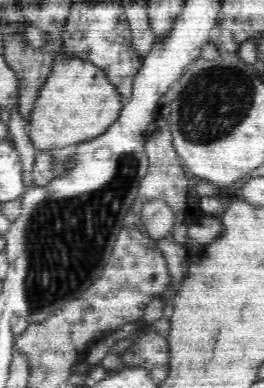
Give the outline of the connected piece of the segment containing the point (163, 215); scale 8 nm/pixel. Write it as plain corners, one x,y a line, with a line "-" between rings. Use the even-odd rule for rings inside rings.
156,198
147,201
142,206
139,217
150,238
159,240
171,237
172,227
174,227
174,212
164,200

